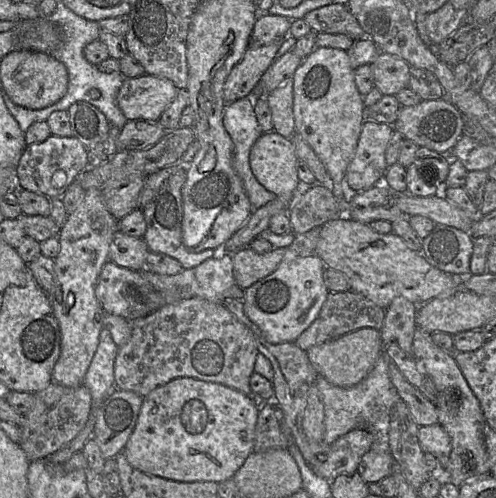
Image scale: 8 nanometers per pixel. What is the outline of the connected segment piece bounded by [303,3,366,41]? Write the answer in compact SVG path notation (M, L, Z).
M336 3L315 8L303 18L316 33L345 34L359 40L365 32L346 3Z

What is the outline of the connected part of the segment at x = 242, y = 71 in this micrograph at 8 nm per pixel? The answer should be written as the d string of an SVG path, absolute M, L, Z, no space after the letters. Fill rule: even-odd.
M275 40L258 48L246 49L224 83L223 97L226 103L252 96L261 77L275 60L280 45L281 40Z

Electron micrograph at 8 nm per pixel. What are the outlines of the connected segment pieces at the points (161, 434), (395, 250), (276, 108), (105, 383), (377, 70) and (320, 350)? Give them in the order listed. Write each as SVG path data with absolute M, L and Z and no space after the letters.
M192 377L176 378L143 397L135 428L123 453L135 469L178 482L215 482L232 479L253 452L260 403L254 397Z
M339 217L324 223L320 227L320 237L315 253L321 258L326 267L344 273L350 281L351 290L357 292L386 309L394 298L404 297L411 302L421 305L433 298L450 296L463 288L464 276L449 274L433 266L426 257L412 250L402 238L394 233L380 234L369 224L352 220L348 217Z
M287 79L265 95L265 98L271 110L273 130L285 138L291 138L295 134L293 79Z
M103 328L98 348L83 383L90 392L93 410L98 410L105 399L116 390L114 363L118 349L110 332Z
M380 52L370 66L374 86L383 95L396 95L400 90L408 87L411 66L404 59Z
M366 327L313 346L306 352L315 371L328 382L339 387L352 387L369 374L384 353L384 345L379 330Z

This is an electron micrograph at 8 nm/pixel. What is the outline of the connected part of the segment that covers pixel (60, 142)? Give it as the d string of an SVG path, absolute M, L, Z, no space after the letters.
M50 135L41 143L27 145L16 166L19 189L55 199L61 198L78 175L88 167L88 149L72 136Z

